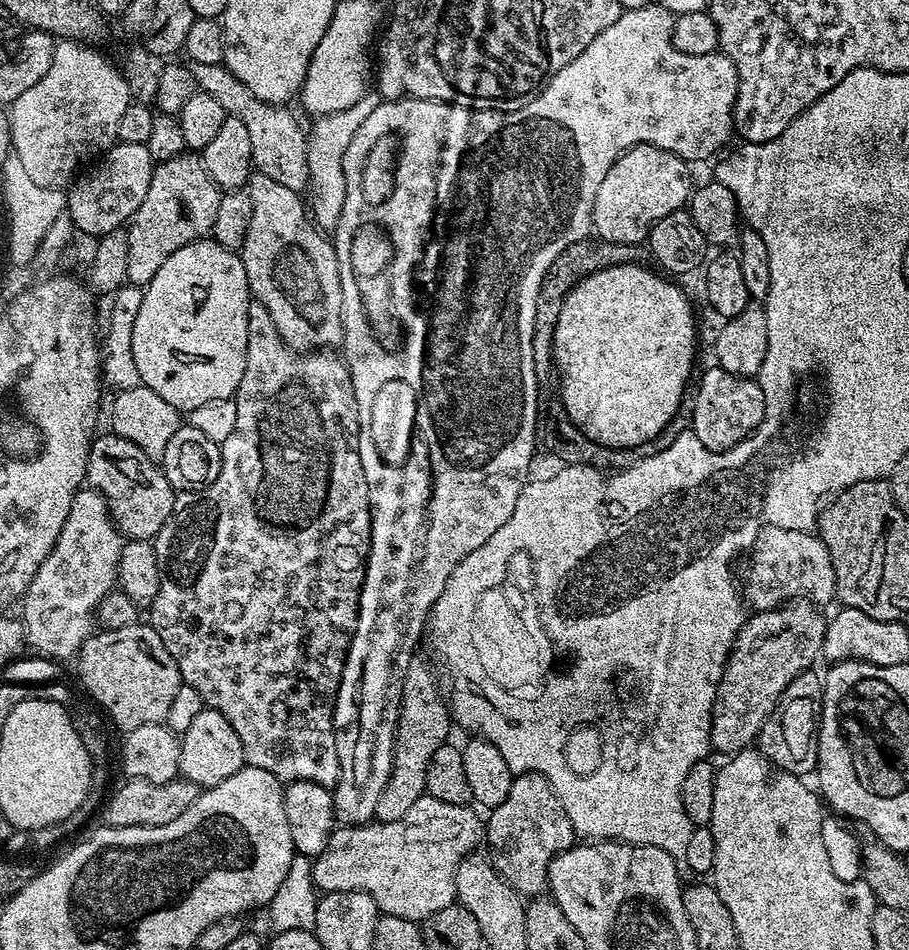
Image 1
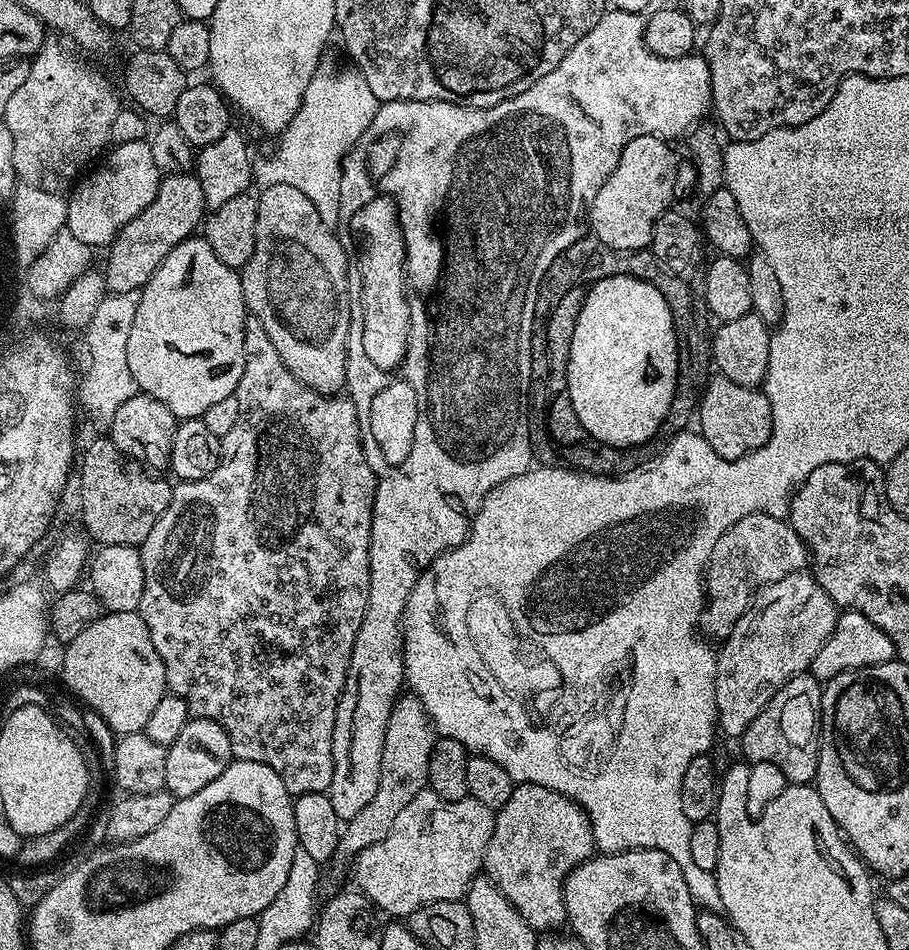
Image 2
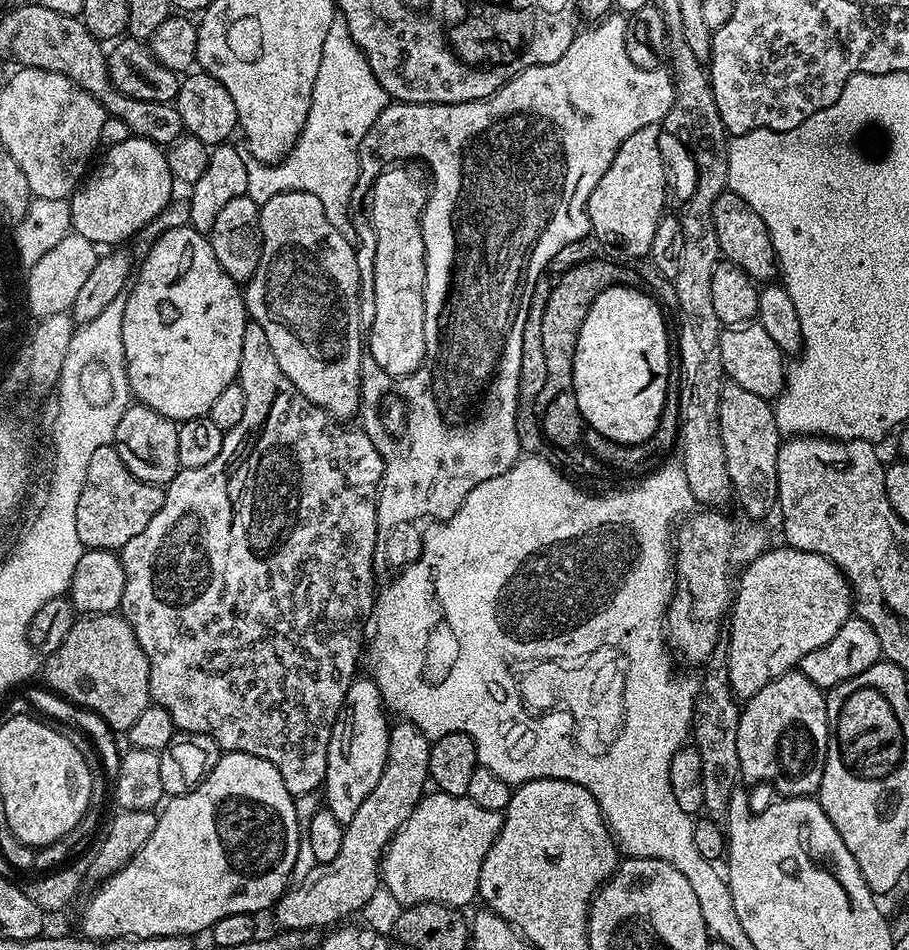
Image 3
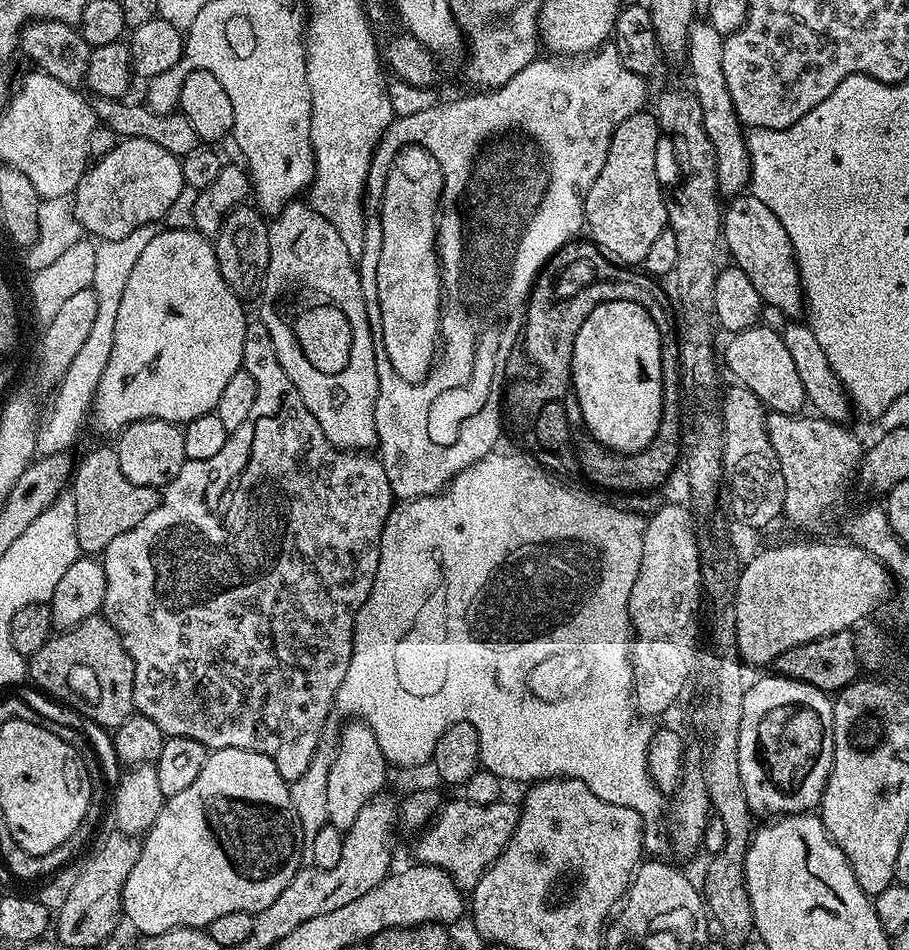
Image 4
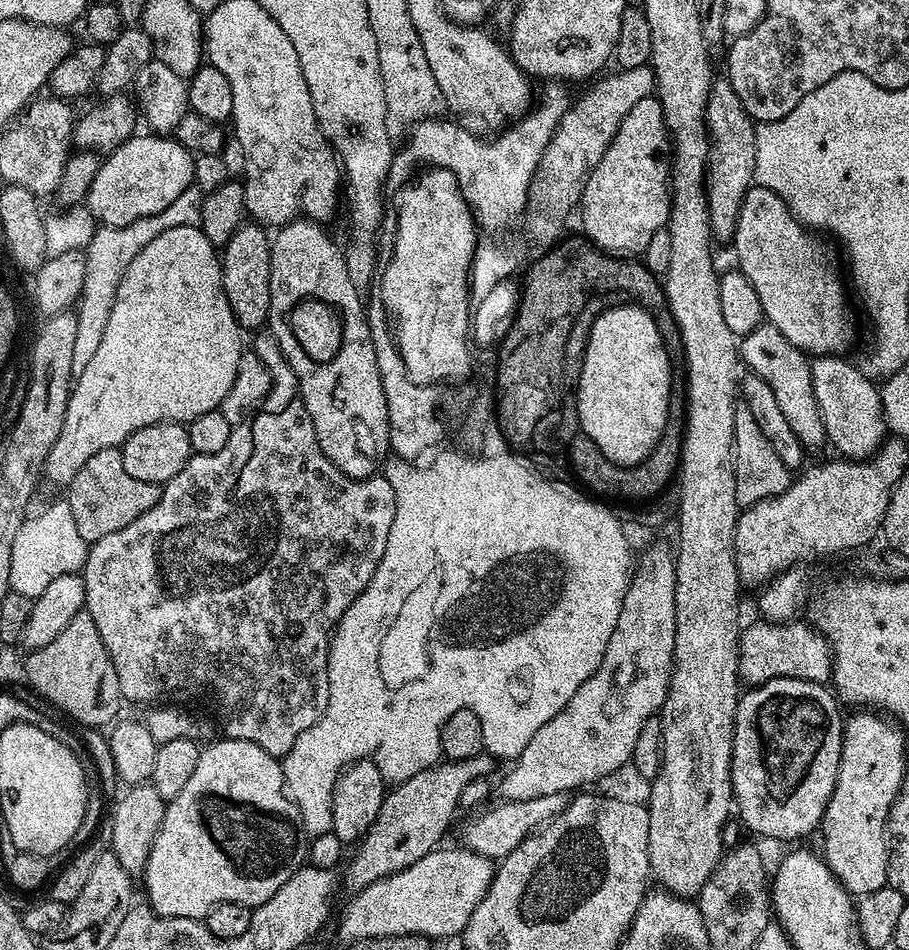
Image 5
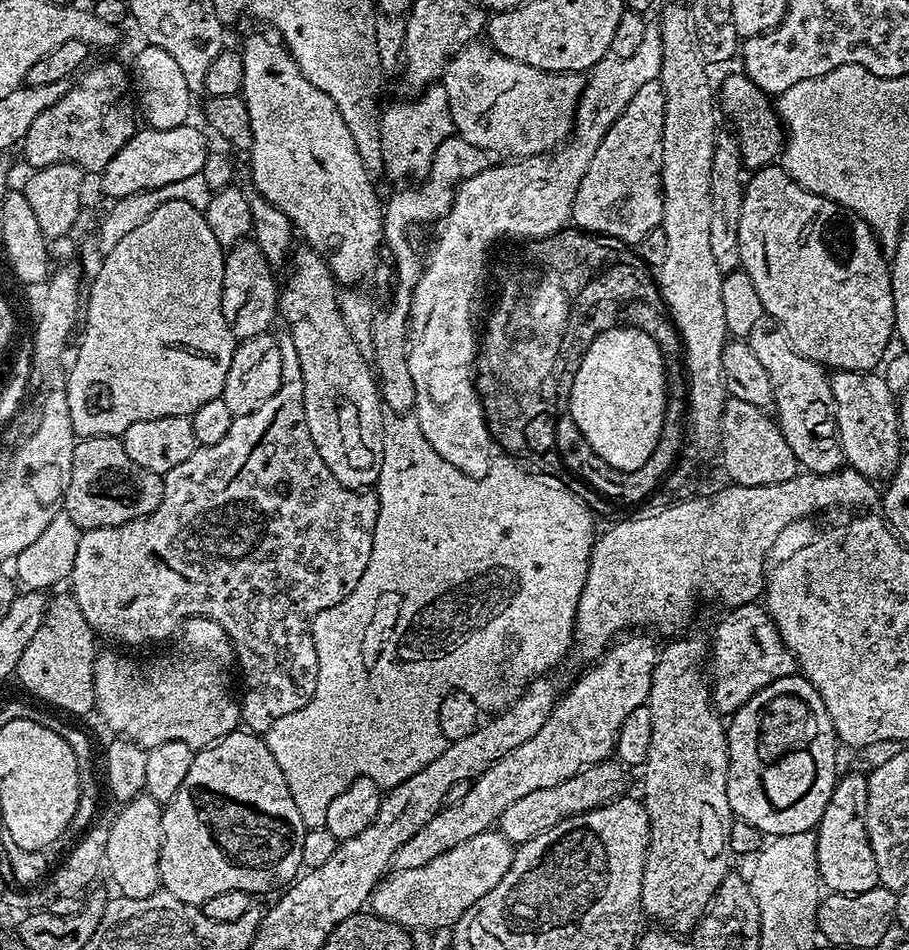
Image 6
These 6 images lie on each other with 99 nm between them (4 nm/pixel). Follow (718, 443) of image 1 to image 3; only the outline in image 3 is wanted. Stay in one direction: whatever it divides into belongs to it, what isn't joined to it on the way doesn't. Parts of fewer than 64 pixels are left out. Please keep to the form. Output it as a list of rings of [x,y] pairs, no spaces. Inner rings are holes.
[[[731,382],[725,383],[718,406],[718,422],[722,430],[722,450],[726,454],[726,470],[730,474],[734,500],[740,503],[745,517],[763,521],[768,511],[777,507],[778,450],[782,433],[776,424],[773,405],[750,390]]]

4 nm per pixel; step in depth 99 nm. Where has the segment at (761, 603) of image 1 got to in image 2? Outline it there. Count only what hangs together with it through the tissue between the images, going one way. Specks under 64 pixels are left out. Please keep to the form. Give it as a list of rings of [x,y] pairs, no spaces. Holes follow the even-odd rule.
[[[755,512],[730,526],[718,538],[706,569],[706,603],[702,613],[705,637],[722,642],[734,630],[738,618],[746,614],[757,591],[795,572],[803,572],[810,564],[810,549],[798,538],[787,519]]]

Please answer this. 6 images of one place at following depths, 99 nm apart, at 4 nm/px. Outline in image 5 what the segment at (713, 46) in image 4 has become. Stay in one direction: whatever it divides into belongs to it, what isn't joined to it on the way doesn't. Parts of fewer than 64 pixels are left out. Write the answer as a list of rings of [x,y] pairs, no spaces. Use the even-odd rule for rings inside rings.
[[[727,78],[713,79],[706,102],[708,123],[708,159],[704,190],[708,194],[708,221],[717,241],[731,241],[736,234],[738,214],[749,188],[754,184],[754,154],[756,153],[756,124],[742,106],[742,98],[734,94]]]

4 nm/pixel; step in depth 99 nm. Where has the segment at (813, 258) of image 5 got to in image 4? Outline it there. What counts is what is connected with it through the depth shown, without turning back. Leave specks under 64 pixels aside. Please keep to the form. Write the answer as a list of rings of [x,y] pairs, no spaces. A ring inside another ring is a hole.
[[[741,194],[727,201],[722,212],[724,221],[724,243],[727,255],[732,256],[731,263],[740,268],[750,282],[754,282],[754,290],[763,298],[769,309],[777,308],[785,312],[788,318],[801,315],[805,307],[804,291],[800,285],[800,271],[794,258],[794,250],[786,230],[782,230],[782,222],[757,196]]]

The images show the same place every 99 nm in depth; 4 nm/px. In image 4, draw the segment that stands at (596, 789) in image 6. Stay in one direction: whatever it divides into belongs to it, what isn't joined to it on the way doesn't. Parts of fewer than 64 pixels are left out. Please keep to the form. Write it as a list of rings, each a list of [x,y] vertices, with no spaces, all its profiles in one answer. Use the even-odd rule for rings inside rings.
[[[457,798],[443,805],[431,824],[419,833],[415,859],[449,872],[461,890],[475,888],[486,868],[498,859],[510,842],[520,821],[519,807],[507,802],[478,806],[469,800]]]

